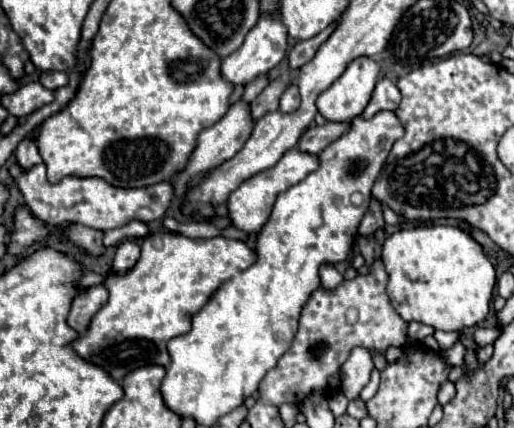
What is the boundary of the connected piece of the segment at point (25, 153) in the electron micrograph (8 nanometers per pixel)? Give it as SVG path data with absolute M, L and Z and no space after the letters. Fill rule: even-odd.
M26 137L26 139L18 145L18 149L16 149L16 161L18 161L18 165L24 167L24 169L28 169L28 167L32 167L32 165L36 165L36 163L42 163L42 157L40 157L40 153L38 153L36 139L34 139L34 137Z

